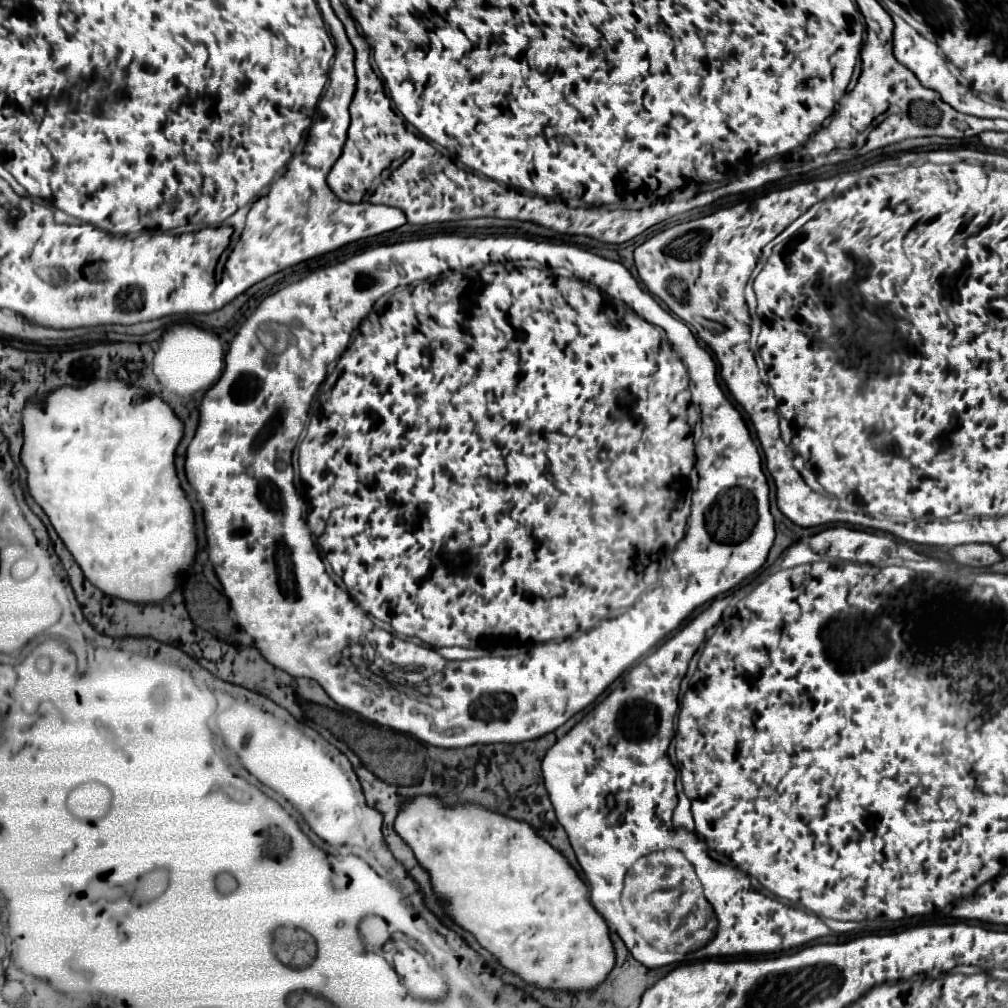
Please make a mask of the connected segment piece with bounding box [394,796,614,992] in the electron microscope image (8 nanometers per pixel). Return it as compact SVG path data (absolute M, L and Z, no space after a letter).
M420 796L400 810L394 828L414 850L420 866L428 870L432 888L444 898L452 920L472 932L480 946L526 982L534 982L538 988L578 992L598 986L614 968L614 946L608 938L608 924L588 902L588 886L562 854L526 822L488 812L474 804L442 808L436 798Z

